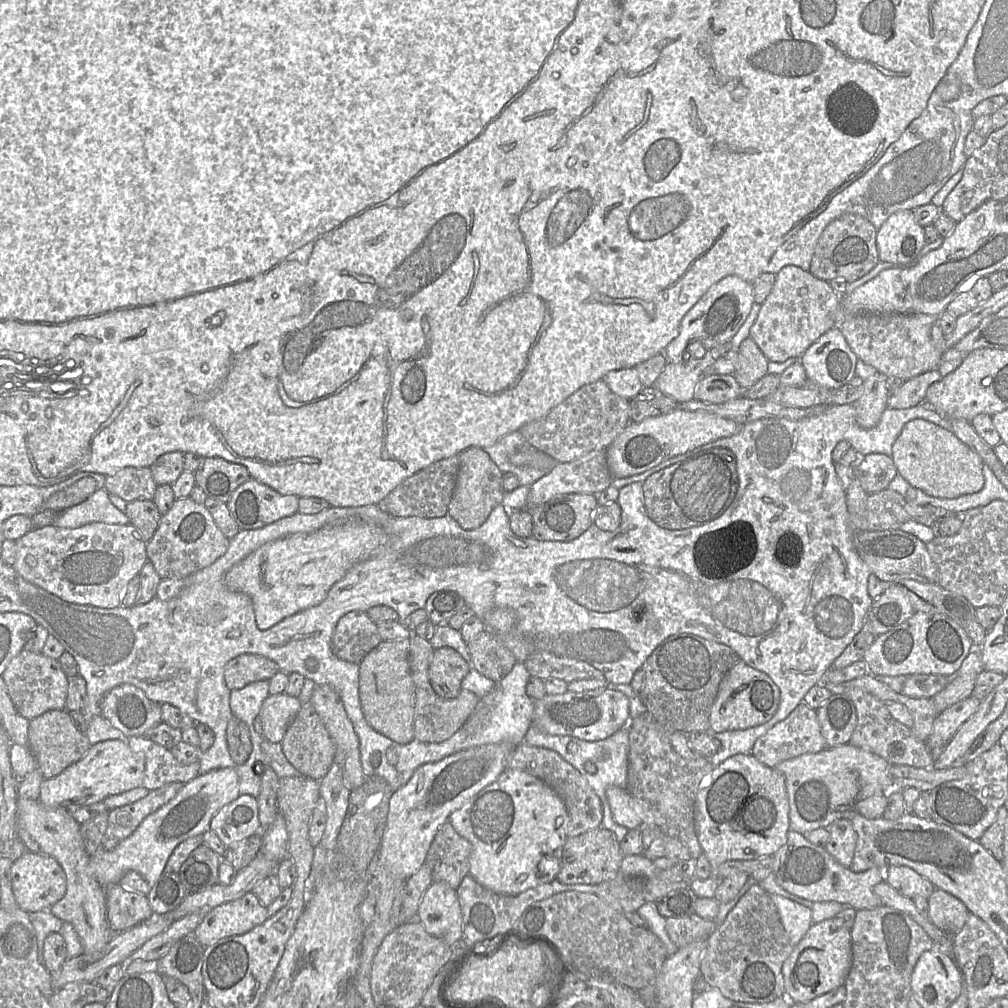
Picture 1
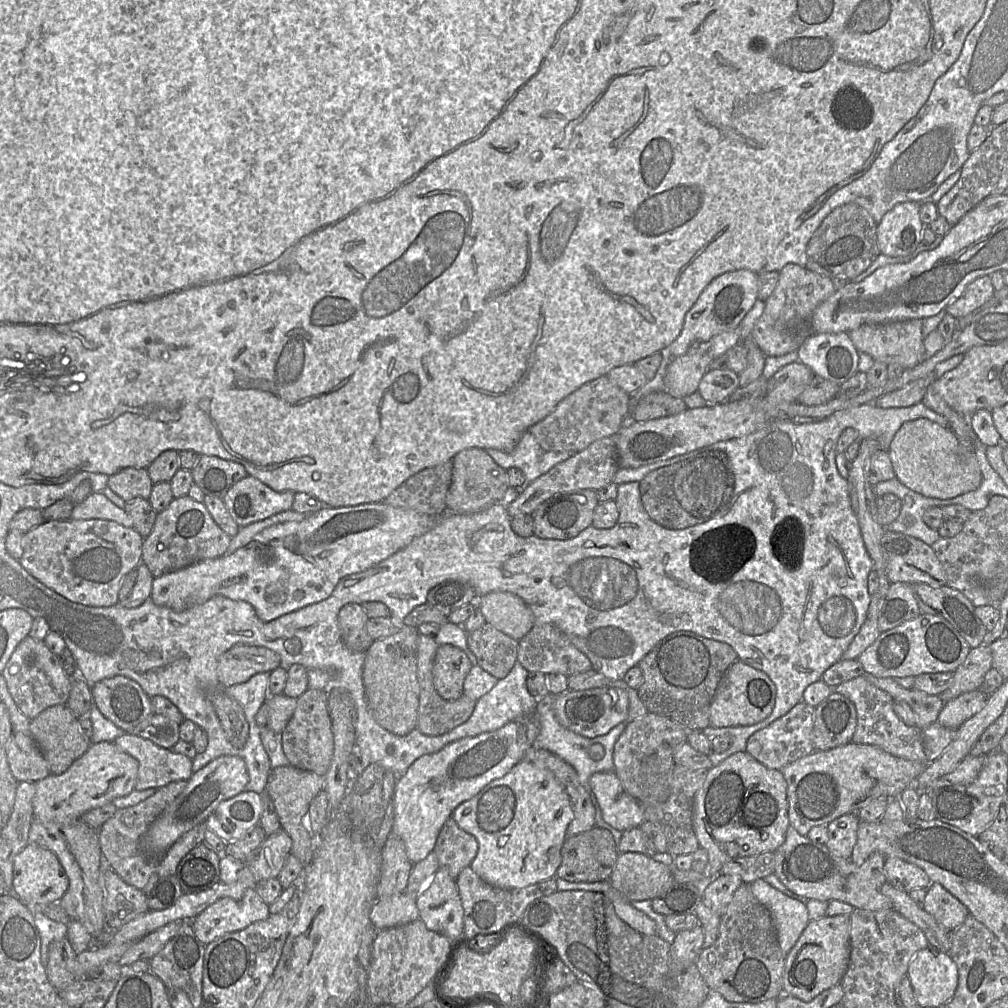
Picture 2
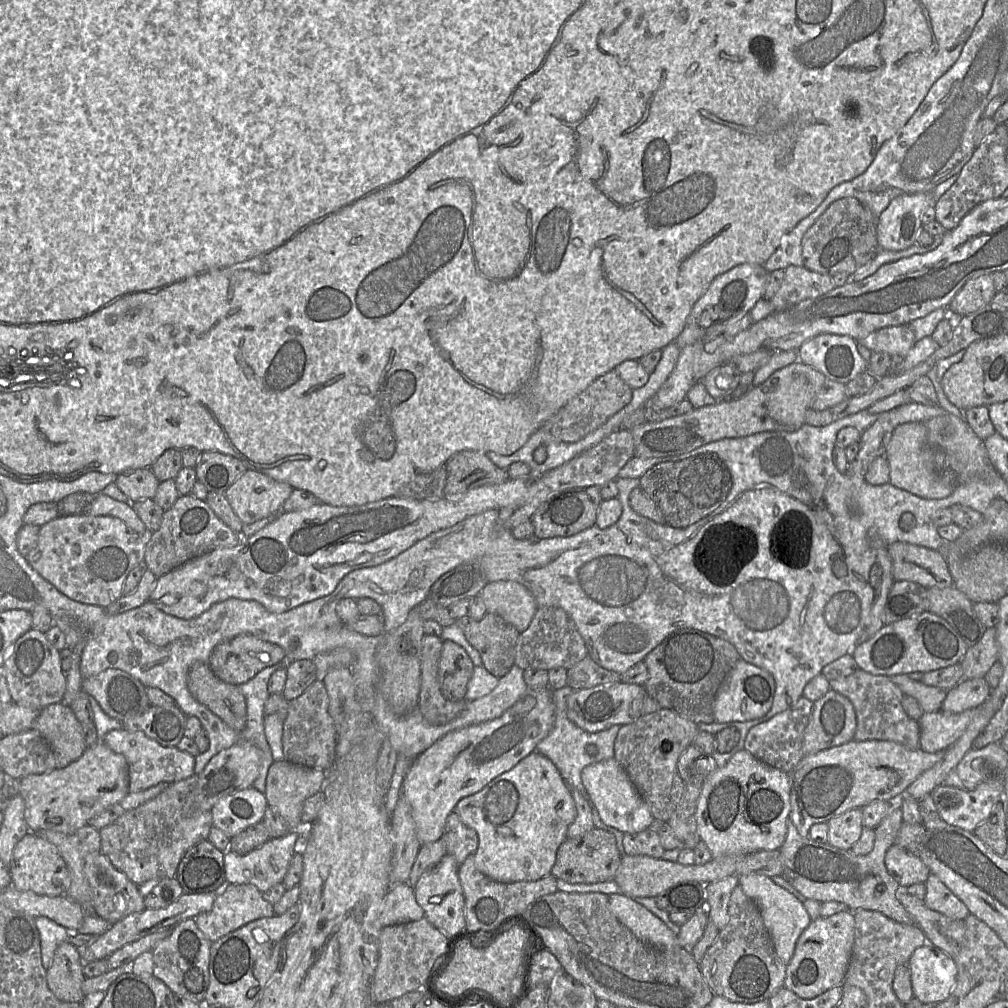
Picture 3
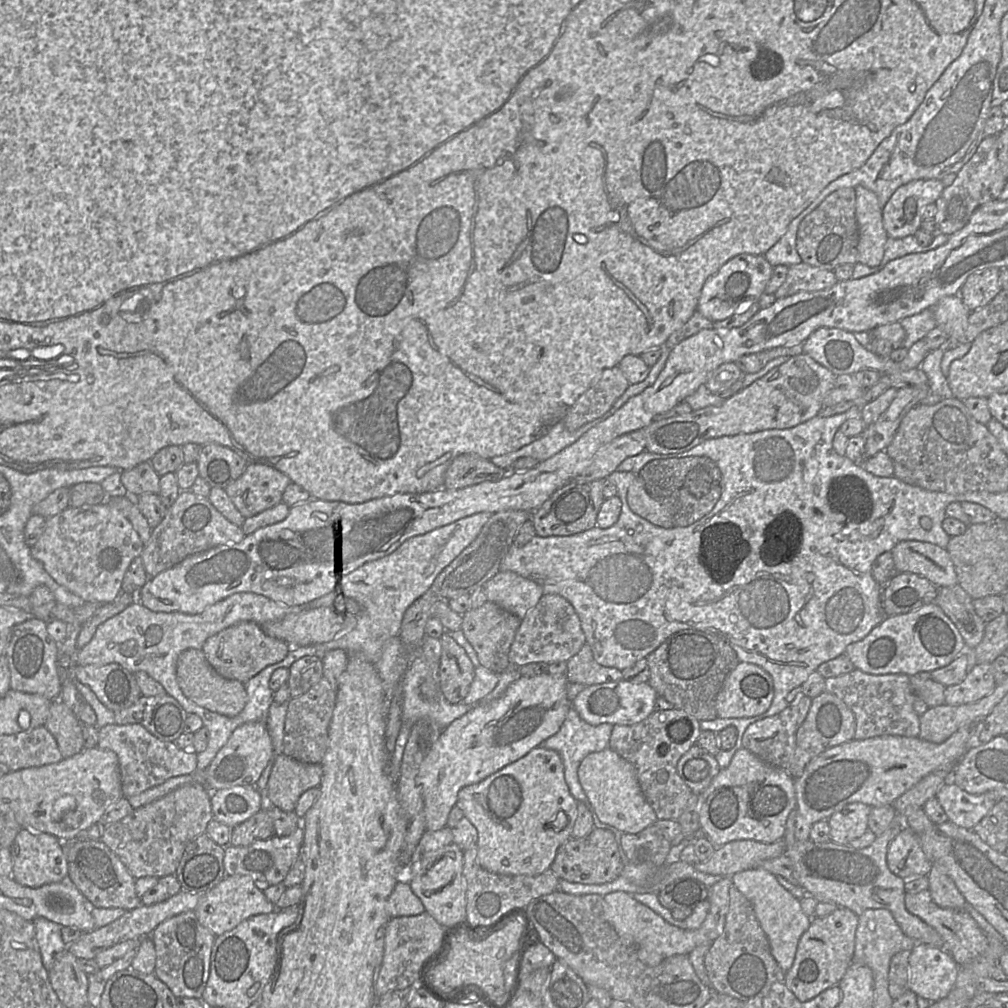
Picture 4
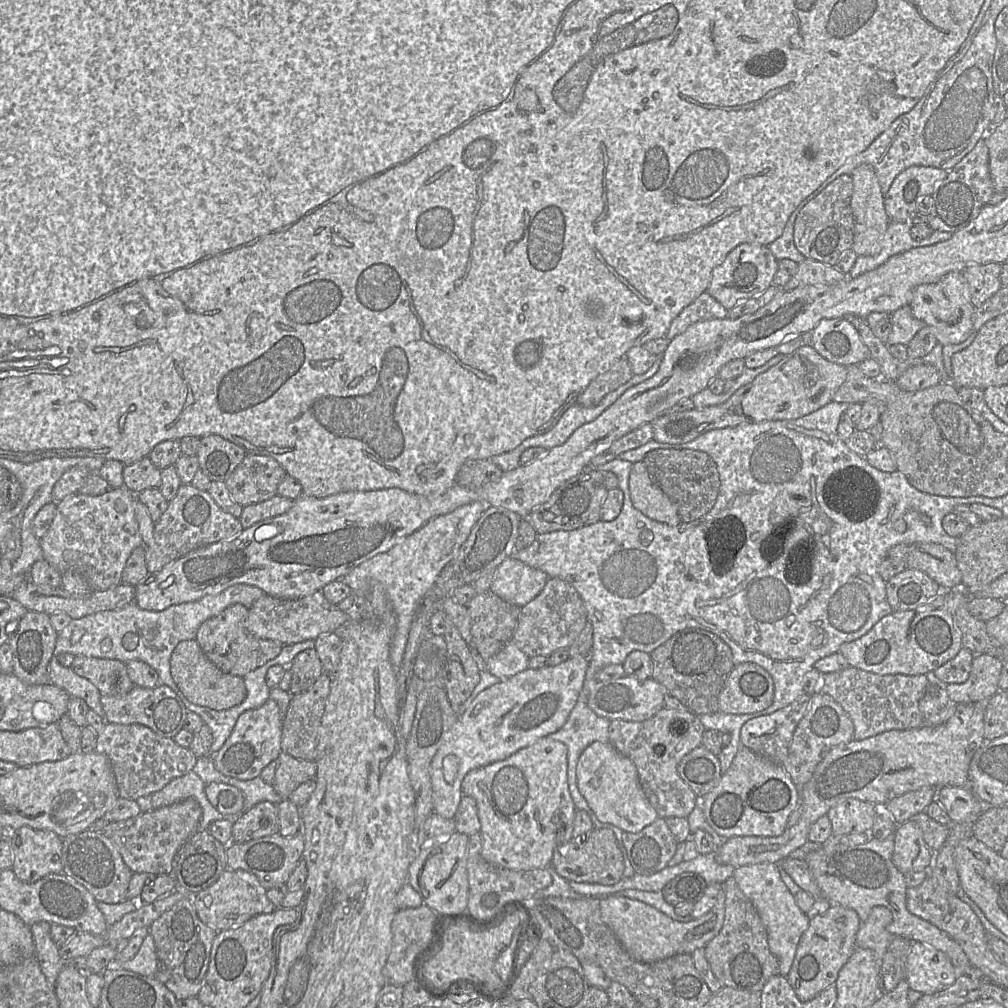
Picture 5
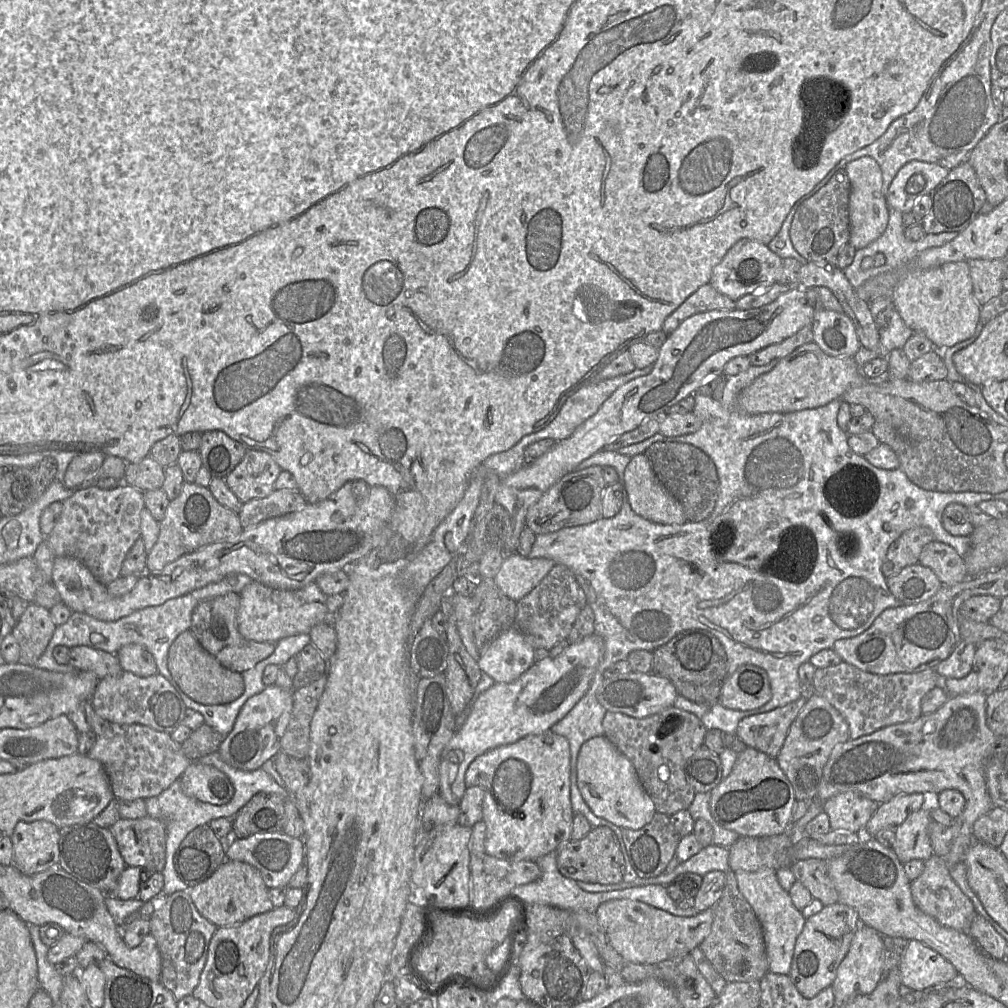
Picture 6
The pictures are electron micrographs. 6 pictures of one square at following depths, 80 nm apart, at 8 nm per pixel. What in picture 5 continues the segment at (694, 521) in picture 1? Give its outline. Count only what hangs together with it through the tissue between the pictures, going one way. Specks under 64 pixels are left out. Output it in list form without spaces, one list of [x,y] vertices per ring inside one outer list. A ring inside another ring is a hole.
[[[657,448],[643,459],[647,472],[675,504],[682,522],[691,522],[707,514],[716,503],[720,491],[720,477],[716,463],[705,452],[680,448]]]

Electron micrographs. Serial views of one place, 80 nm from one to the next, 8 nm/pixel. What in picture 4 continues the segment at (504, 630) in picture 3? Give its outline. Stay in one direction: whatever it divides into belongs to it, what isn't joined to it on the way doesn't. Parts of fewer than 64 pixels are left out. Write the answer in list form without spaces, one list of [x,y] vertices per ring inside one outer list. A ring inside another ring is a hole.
[[[491,601],[478,608],[472,608],[464,614],[461,630],[473,646],[482,666],[496,674],[504,673],[511,666],[509,652],[521,619]]]

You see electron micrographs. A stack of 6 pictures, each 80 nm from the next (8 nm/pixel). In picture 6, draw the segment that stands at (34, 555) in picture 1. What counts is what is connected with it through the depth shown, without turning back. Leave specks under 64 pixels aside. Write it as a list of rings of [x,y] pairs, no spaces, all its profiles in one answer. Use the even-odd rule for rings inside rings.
[[[125,483],[109,490],[94,485],[75,490],[63,501],[60,518],[46,537],[53,556],[79,560],[101,584],[108,586],[121,576],[127,553],[141,537],[143,493]]]

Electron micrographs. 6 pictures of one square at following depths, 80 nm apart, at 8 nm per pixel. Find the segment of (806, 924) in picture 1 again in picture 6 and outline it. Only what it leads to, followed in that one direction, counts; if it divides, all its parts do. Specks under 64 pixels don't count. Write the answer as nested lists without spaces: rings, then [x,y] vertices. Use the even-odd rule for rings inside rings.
[[[773,868],[736,871],[735,876],[741,894],[752,906],[763,928],[769,972],[789,975],[795,944],[806,922],[805,917],[794,906],[789,893],[781,887]]]

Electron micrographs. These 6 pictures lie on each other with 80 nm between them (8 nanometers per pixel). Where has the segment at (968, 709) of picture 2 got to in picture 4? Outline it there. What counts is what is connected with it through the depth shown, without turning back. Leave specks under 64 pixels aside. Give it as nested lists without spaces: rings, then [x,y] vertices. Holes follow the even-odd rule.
[[[992,663],[972,664],[964,680],[945,688],[945,704],[958,706],[975,703],[996,687]]]

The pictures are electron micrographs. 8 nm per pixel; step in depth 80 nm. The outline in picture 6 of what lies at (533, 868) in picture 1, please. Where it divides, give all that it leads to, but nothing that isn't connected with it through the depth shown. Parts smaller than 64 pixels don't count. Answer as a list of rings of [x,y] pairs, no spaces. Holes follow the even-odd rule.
[[[551,729],[542,734],[529,735],[520,740],[496,747],[478,756],[468,767],[465,776],[467,788],[478,786],[484,791],[483,821],[486,824],[485,851],[487,854],[516,862],[537,861],[557,851],[571,840],[574,812],[571,803],[571,751],[568,739]]]

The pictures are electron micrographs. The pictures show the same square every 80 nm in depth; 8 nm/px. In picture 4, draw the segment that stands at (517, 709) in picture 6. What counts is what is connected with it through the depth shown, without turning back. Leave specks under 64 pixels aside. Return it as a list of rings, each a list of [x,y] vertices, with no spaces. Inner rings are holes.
[[[566,674],[521,676],[508,686],[500,698],[473,705],[470,711],[442,731],[422,761],[416,778],[424,800],[426,830],[437,831],[447,826],[449,814],[456,805],[458,793],[463,787],[483,781],[503,767],[524,757],[559,731],[572,706],[567,694],[569,683]]]

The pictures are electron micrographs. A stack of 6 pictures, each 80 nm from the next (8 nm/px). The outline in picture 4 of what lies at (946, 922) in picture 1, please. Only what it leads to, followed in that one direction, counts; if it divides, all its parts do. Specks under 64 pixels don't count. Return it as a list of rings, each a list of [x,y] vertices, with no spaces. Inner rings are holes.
[[[932,864],[927,877],[928,890],[935,904],[942,908],[964,909],[965,898],[942,866]]]

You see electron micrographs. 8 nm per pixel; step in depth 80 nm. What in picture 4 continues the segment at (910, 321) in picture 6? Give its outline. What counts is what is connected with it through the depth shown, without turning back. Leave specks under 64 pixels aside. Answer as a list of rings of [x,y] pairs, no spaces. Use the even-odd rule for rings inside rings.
[[[960,295],[945,296],[929,309],[933,312],[937,326],[947,333],[948,342],[958,342],[965,333],[971,313]]]

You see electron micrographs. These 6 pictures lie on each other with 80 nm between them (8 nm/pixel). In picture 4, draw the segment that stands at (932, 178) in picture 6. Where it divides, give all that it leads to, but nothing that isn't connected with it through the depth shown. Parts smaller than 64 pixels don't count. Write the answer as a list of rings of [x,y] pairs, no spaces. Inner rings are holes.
[[[938,179],[914,180],[897,188],[883,208],[883,226],[888,237],[899,239],[914,235],[921,227],[923,209],[935,203],[943,189],[942,180]]]

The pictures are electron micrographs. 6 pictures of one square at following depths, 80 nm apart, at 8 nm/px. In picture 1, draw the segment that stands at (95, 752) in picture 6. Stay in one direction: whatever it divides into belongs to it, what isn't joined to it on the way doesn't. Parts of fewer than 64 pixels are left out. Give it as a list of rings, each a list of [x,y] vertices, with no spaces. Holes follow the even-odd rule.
[[[143,736],[129,737],[126,739],[126,742],[132,751],[142,752],[145,756],[145,771],[141,787],[146,788],[149,791],[160,788],[171,782],[180,782],[185,784],[198,775],[199,761],[183,765],[175,759],[169,749],[166,749]]]

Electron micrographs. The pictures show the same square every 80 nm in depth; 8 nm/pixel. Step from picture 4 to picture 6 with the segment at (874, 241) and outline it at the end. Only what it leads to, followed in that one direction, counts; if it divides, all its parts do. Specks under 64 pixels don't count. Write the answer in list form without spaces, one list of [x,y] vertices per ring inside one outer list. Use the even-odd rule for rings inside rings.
[[[864,156],[849,162],[845,170],[850,178],[849,196],[849,242],[856,250],[867,247],[877,240],[886,230],[889,220],[889,206],[882,193],[883,177],[879,164],[870,156]]]

